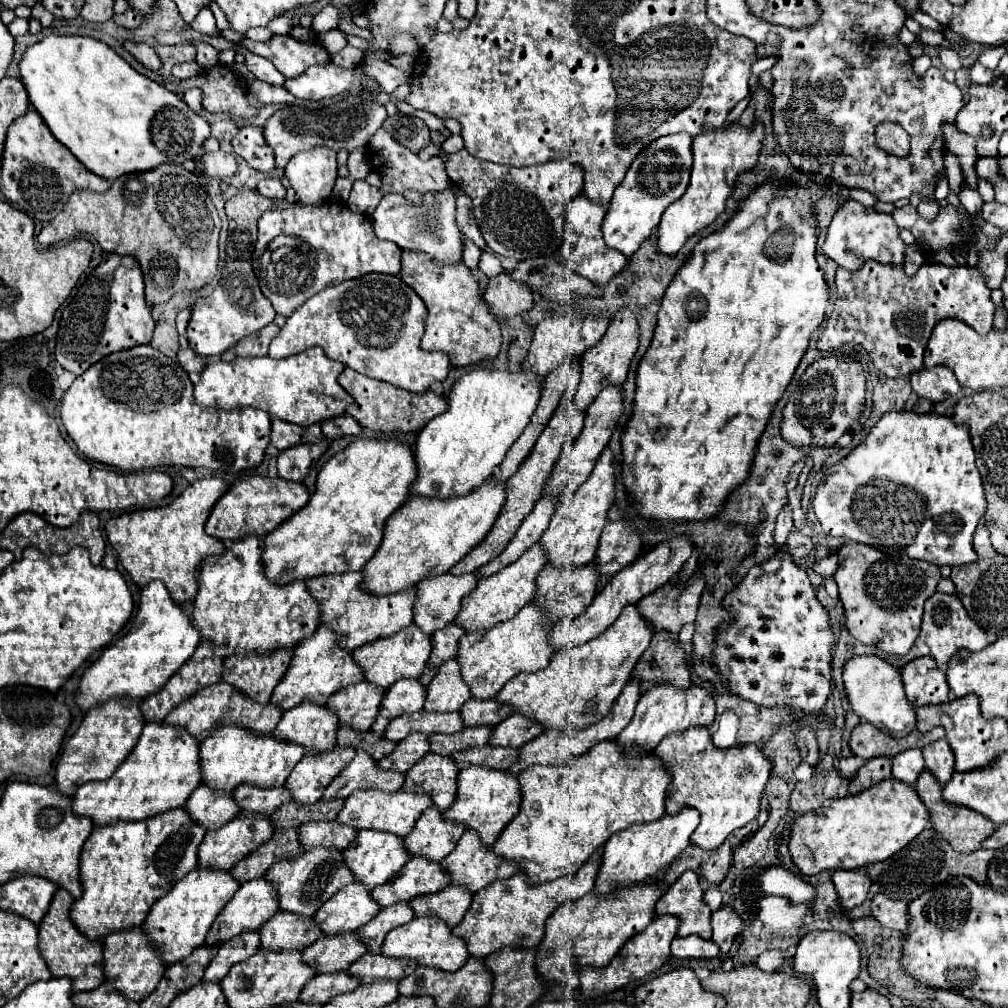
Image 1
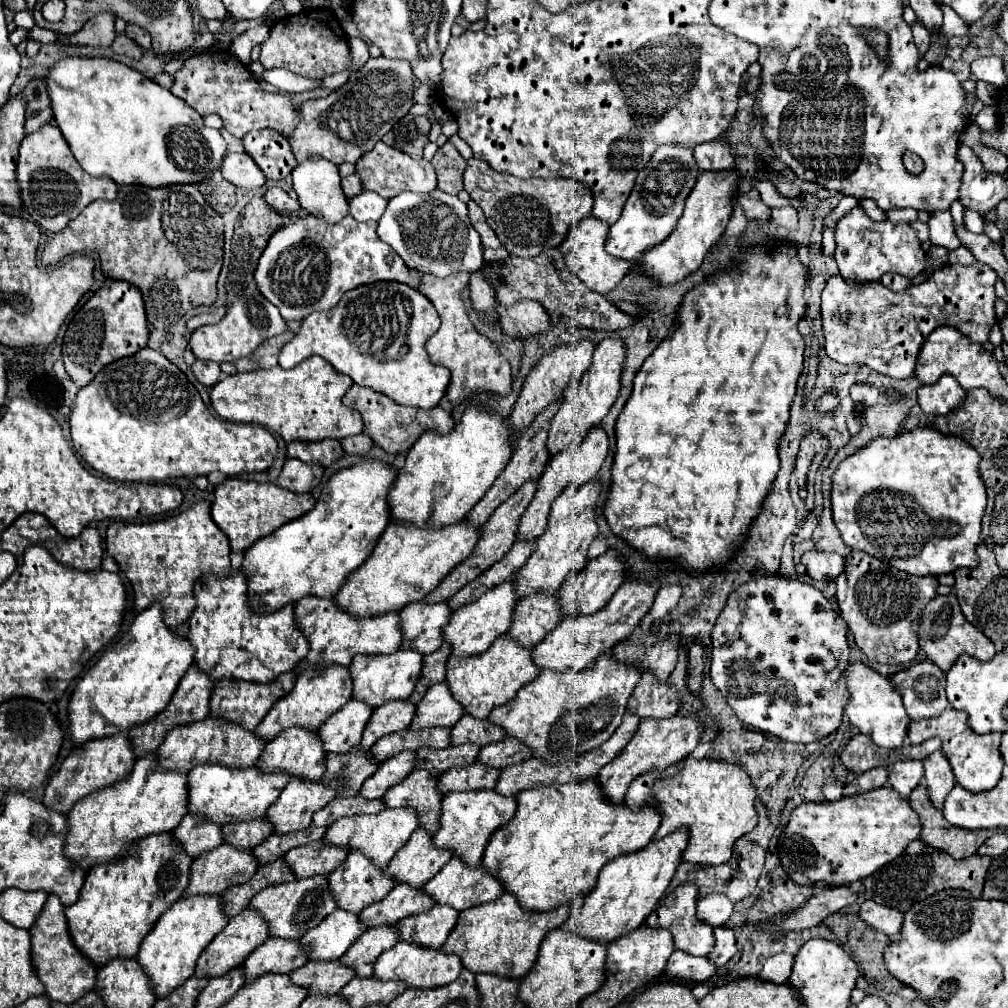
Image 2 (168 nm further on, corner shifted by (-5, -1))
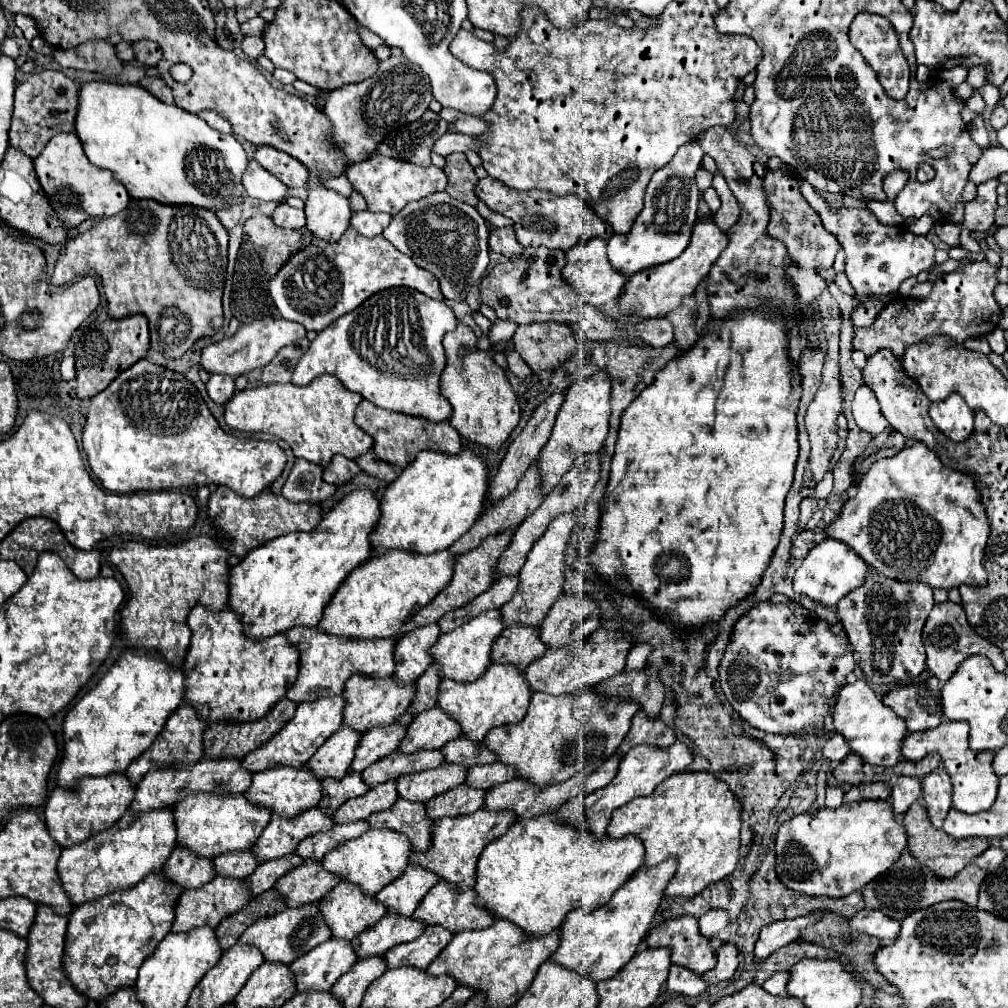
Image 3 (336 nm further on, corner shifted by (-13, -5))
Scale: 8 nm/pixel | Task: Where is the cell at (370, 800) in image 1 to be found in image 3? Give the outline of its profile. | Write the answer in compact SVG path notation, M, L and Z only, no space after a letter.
M387 828L367 830L363 836L349 840L343 846L329 852L323 858L323 868L335 872L343 882L357 884L367 896L375 896L379 890L383 890L387 884L391 884L405 872L409 854L411 854L411 842L407 840L407 836Z

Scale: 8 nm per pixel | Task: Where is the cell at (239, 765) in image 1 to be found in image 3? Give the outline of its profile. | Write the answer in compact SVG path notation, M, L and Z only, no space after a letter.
M191 794L175 806L175 828L179 828L177 846L187 848L199 858L215 858L223 852L241 852L243 848L251 848L255 844L269 820L271 812L267 808L253 806L243 794Z

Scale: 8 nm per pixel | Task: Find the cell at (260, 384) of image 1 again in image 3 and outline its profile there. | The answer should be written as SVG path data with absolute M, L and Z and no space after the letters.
M323 374L309 386L269 384L237 392L225 404L225 422L233 430L273 434L285 440L297 458L327 466L335 454L357 460L363 452L373 448L373 438L361 432L361 428L353 422L355 408L361 400L363 396L343 388L335 376Z

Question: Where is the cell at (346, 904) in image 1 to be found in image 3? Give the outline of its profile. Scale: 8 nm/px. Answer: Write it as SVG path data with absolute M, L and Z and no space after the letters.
M327 940L291 964L291 972L299 980L297 992L305 992L307 988L329 990L355 960L357 954L347 940Z

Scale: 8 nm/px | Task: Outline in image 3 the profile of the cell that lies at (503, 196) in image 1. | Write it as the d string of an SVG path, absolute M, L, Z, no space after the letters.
M491 176L479 180L477 184L477 196L483 200L491 210L511 218L515 224L517 240L519 244L527 246L547 246L547 248L559 248L559 250L569 250L575 244L587 242L591 238L603 238L609 240L613 236L613 228L605 224L595 212L575 194L567 196L555 196L545 190L513 190L499 180L493 180Z

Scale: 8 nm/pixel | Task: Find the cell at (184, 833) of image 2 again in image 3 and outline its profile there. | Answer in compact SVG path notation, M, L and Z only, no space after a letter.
M175 848L163 866L163 874L169 882L177 884L181 890L187 890L199 888L199 884L207 884L207 880L215 876L215 870L211 860L193 856L185 848Z

